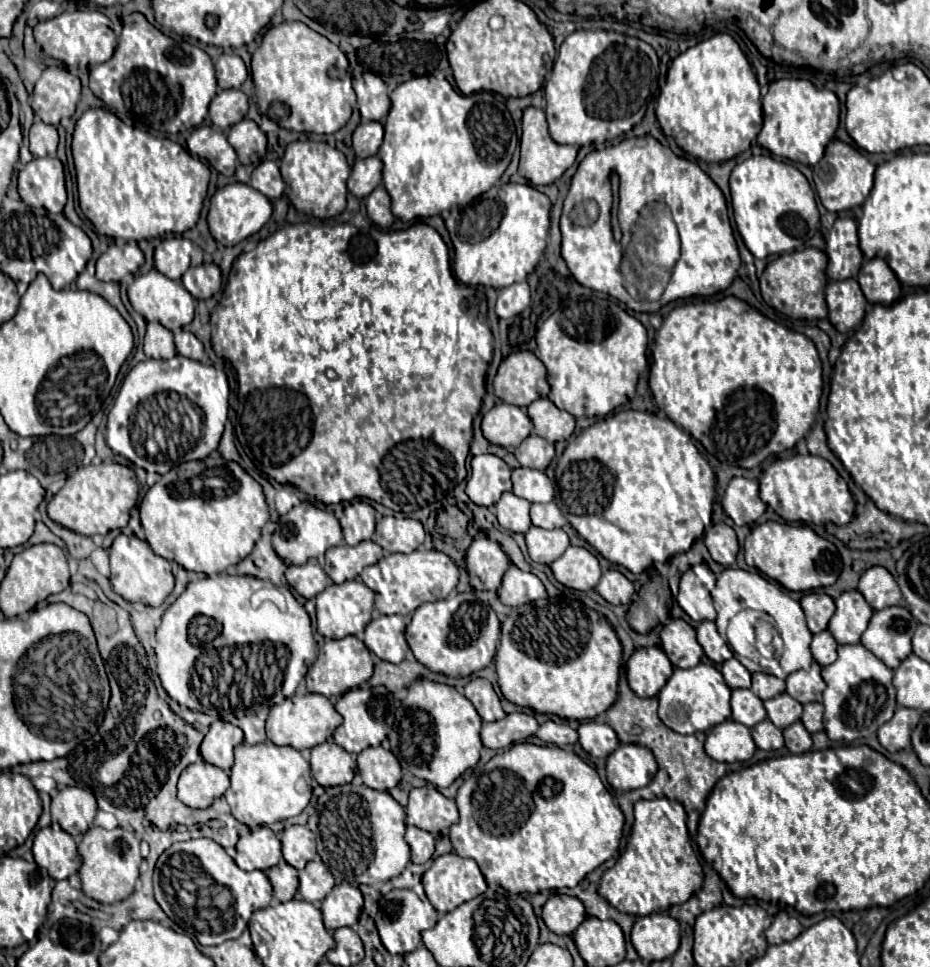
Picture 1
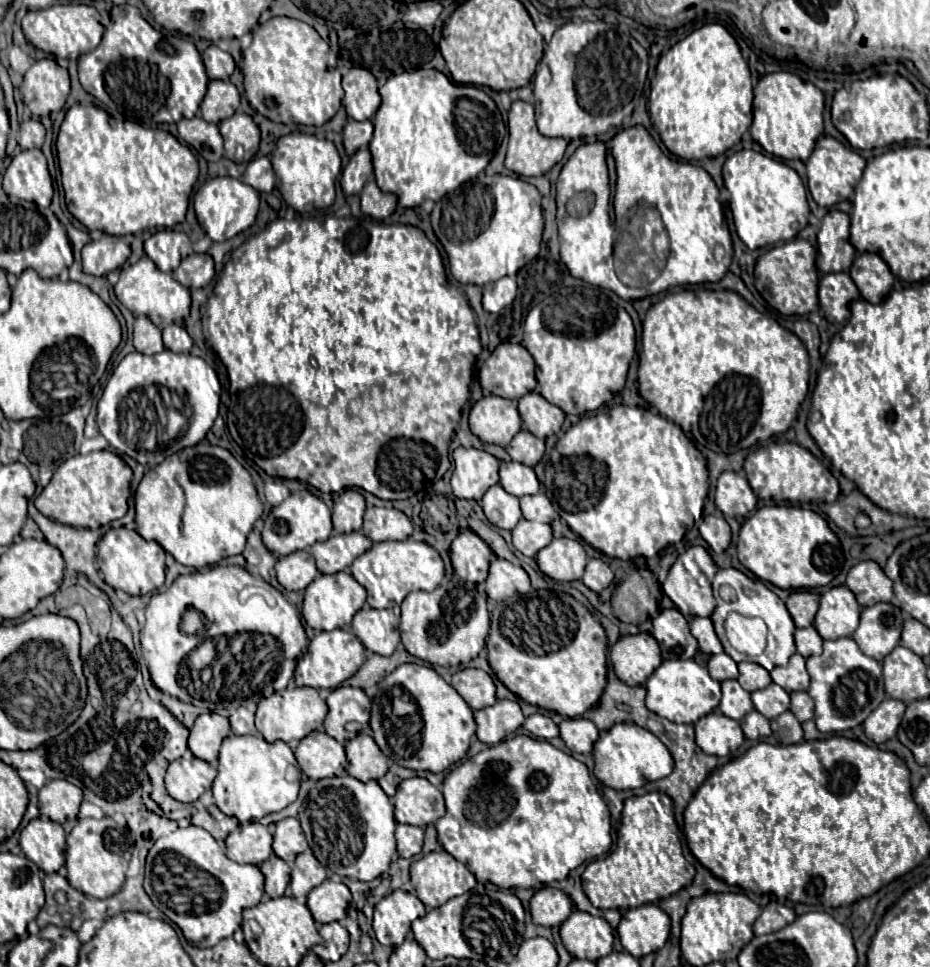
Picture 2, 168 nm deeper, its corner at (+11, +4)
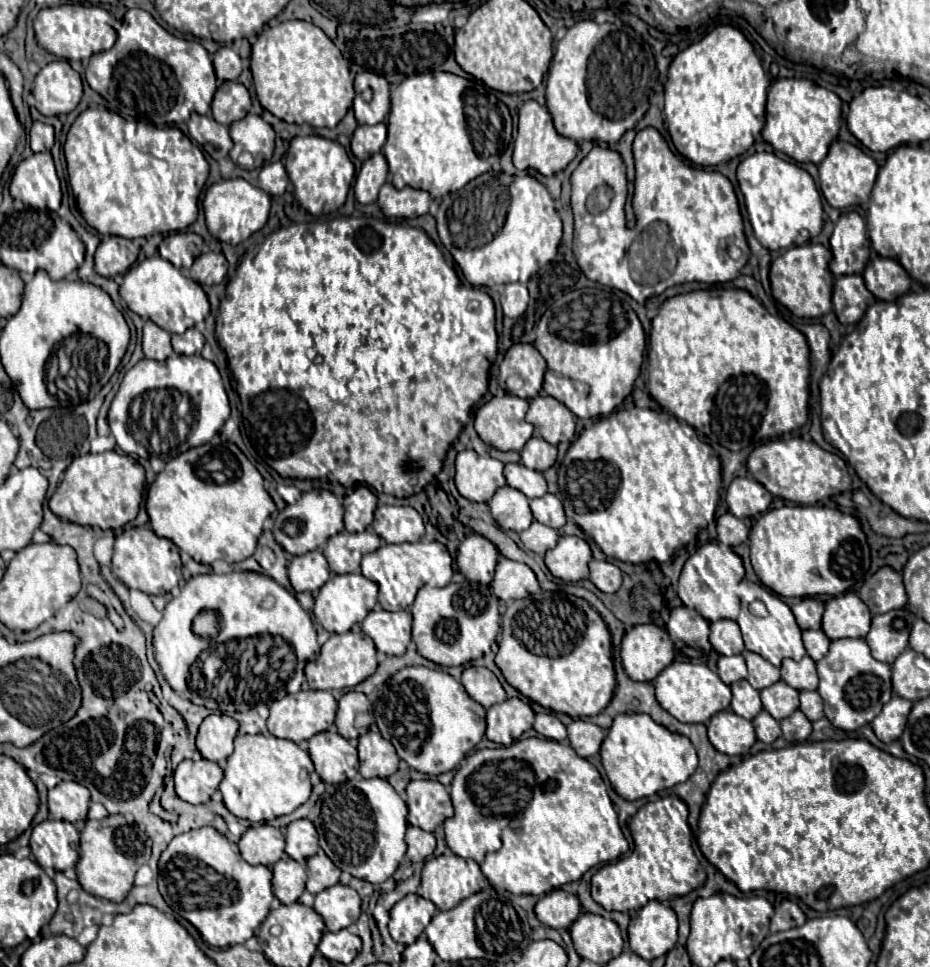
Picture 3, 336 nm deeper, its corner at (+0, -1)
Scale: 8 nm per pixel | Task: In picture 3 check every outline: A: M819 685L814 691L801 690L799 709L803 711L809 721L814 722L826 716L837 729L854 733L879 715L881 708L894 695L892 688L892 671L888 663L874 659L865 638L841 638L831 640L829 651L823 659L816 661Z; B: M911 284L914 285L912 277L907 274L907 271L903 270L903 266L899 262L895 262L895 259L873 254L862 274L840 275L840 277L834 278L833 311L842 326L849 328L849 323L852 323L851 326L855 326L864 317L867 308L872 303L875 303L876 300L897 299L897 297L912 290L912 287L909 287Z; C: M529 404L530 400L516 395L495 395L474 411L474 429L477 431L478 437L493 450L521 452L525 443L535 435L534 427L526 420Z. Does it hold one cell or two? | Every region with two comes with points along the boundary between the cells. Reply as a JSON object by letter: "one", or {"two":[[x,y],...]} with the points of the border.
{"A":{"two":[[815,690],[822,699],[824,715]]},"B":{"two":[[862,274],[866,288],[876,299]]},"C":"one"}

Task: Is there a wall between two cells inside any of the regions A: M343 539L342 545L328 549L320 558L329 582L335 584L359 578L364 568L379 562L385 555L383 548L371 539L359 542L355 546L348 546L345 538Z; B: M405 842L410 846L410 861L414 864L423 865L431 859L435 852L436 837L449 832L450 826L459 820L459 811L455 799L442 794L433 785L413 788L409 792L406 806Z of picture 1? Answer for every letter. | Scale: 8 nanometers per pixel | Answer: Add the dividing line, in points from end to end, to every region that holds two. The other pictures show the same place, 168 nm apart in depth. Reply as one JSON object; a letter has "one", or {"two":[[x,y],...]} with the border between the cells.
{"A":"one","B":{"two":[[406,825],[415,825],[429,831],[435,837]]}}

